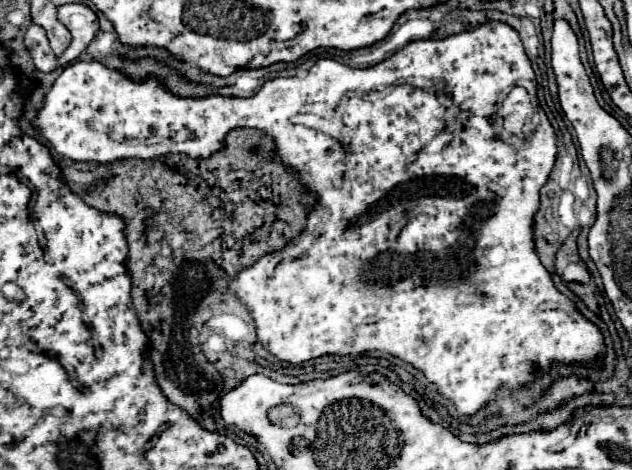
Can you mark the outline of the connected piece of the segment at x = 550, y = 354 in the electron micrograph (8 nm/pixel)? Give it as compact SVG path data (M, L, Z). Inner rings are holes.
M486 21L470 31L444 39L412 41L382 63L365 69L344 67L334 59L320 59L306 77L270 79L256 95L246 99L222 95L180 99L168 93L156 79L134 83L120 71L112 71L98 61L82 61L64 67L62 75L46 93L44 105L38 109L32 127L50 141L62 157L92 163L154 159L170 153L208 159L224 149L224 137L228 131L236 127L264 131L274 139L280 161L298 173L302 185L308 191L314 191L318 199L310 209L306 229L300 235L290 239L280 251L262 255L254 265L242 269L230 281L234 295L250 309L256 323L258 343L280 361L294 366L322 355L360 355L366 351L390 353L404 363L418 367L430 383L436 383L440 395L454 403L460 415L472 417L496 397L500 387L526 387L558 365L578 363L590 369L600 369L602 357L606 355L602 331L554 287L550 273L538 259L534 247L534 215L540 207L540 189L548 181L556 161L556 137L550 121L544 117L534 131L528 149L514 151L494 137L488 119L496 110L494 116L502 117L500 105L506 101L506 96L502 98L502 89L508 87L507 95L522 89L518 93L526 93L524 103L532 103L536 108L536 75L518 33L502 21ZM410 77L442 79L446 89L452 89L454 97L456 87L464 91L458 105L472 117L466 121L460 139L452 139L452 143L448 143L440 153L422 153L426 139L420 139L418 135L418 115L432 115L432 119L438 119L440 133L440 129L444 129L446 111L436 101L434 91L408 85ZM362 95L386 95L386 99L378 99L378 103L366 101L366 111L362 111ZM343 116L344 137L338 139ZM362 267L366 267L364 281L374 281L378 285L392 285L410 275L422 277L422 285L442 285L442 281L458 281L464 279L464 275L466 283L462 283L462 287L434 291L426 303L422 303L422 299L410 303L410 279L398 283L398 287L390 287L390 291L378 291L374 283L362 283ZM390 299L402 303L402 311L386 315L386 311L390 311Z

